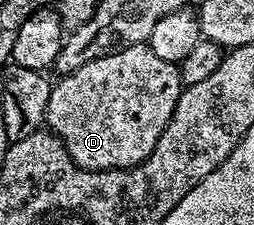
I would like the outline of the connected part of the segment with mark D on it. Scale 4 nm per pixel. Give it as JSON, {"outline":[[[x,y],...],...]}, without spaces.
{"outline":[[[148,43],[144,44],[126,44],[112,52],[108,56],[100,56],[91,62],[87,62],[83,66],[79,66],[79,70],[62,75],[61,81],[56,81],[51,90],[51,98],[47,98],[47,114],[45,115],[45,124],[48,131],[57,136],[63,142],[63,146],[68,150],[69,157],[73,162],[83,169],[91,169],[93,171],[105,171],[107,169],[117,168],[133,168],[137,164],[141,164],[146,160],[153,150],[155,150],[155,142],[159,142],[159,138],[163,134],[163,130],[167,126],[167,122],[171,122],[171,114],[175,110],[175,106],[179,102],[183,85],[181,82],[181,69],[178,65],[171,62],[163,62],[163,58],[159,58],[159,54],[155,54],[155,50],[149,48]]]}

